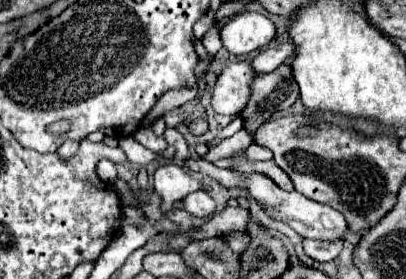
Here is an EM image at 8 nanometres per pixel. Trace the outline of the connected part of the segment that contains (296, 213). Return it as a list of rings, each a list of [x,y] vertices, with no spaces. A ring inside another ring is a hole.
[[[188,160],[186,164],[188,164],[190,170],[214,178],[224,188],[240,188],[240,190],[246,190],[250,194],[250,198],[256,200],[262,206],[262,210],[266,212],[266,216],[270,216],[274,220],[286,222],[288,226],[292,226],[304,238],[316,238],[316,240],[344,238],[346,220],[344,220],[344,216],[338,210],[334,210],[334,208],[330,208],[326,204],[318,204],[314,200],[308,200],[302,194],[292,194],[292,192],[282,190],[266,174],[258,174],[258,172],[256,174],[246,174],[246,172],[238,172],[238,170],[232,170],[232,168],[216,168],[214,164],[208,164],[208,160]]]

